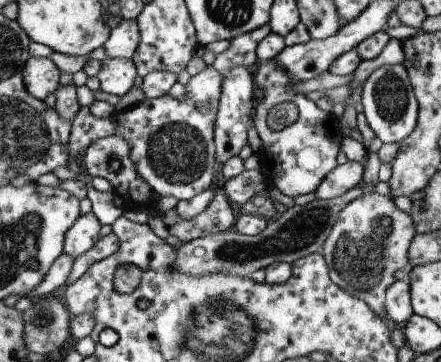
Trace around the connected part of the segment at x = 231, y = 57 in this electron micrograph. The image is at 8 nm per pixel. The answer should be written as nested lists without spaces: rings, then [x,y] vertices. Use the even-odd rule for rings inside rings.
[[[266,24],[250,32],[235,36],[228,41],[228,48],[215,54],[211,65],[222,77],[234,67],[248,68],[248,66],[252,66],[257,58],[255,55],[256,44],[270,31],[271,28]]]

